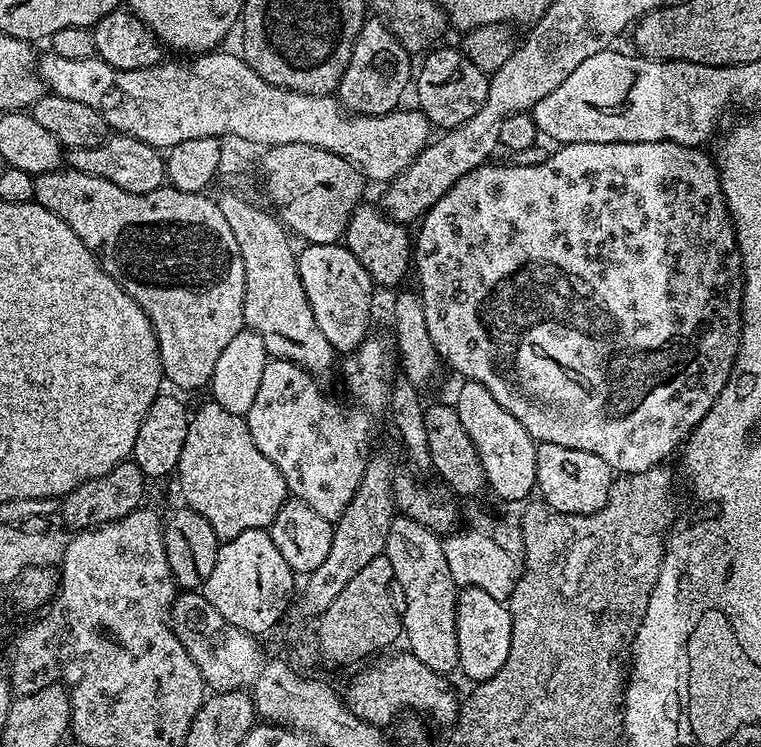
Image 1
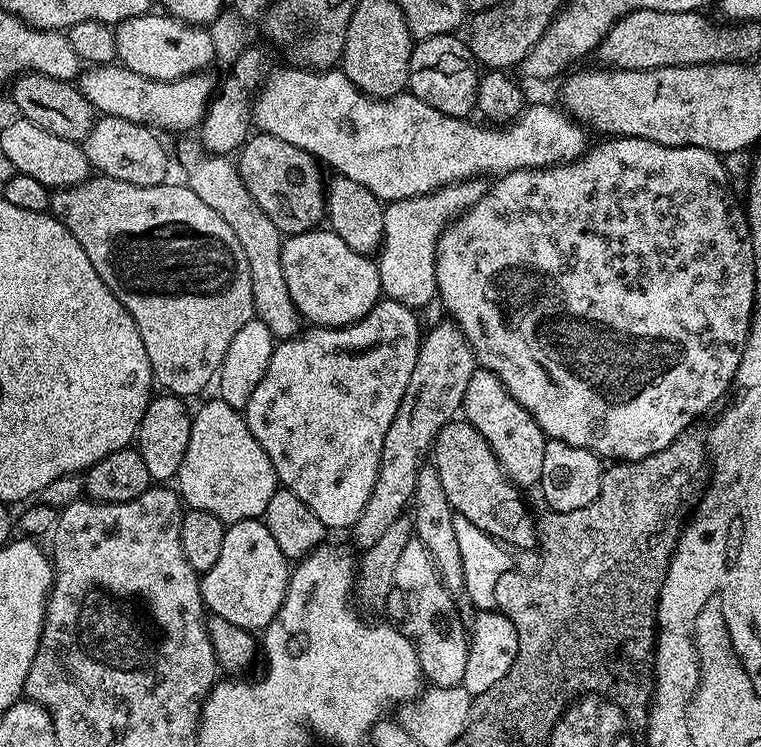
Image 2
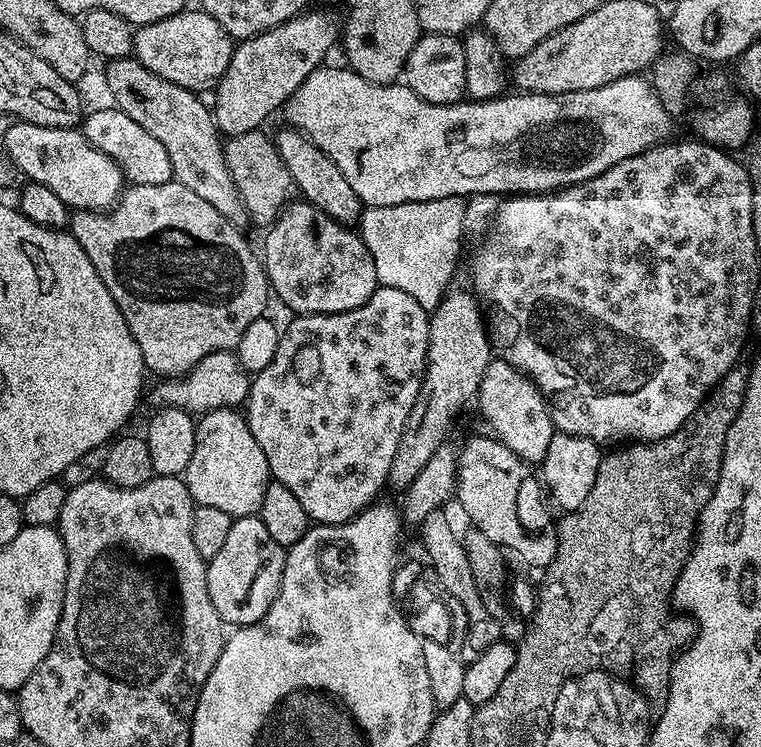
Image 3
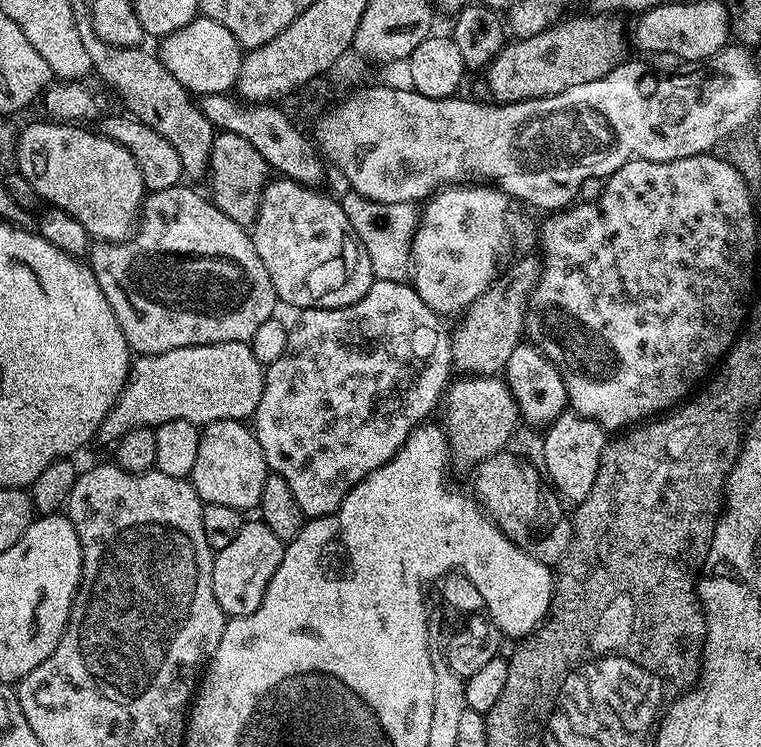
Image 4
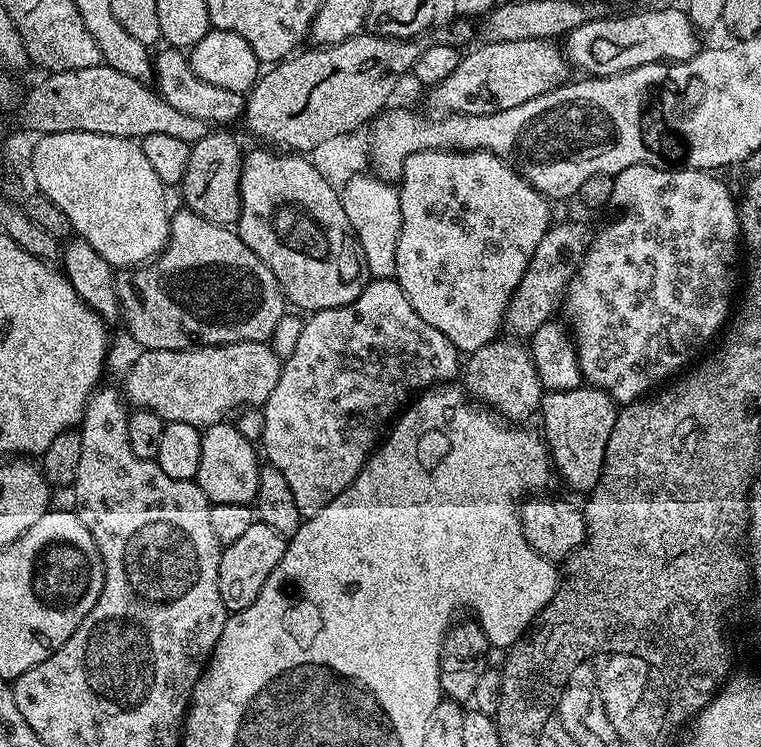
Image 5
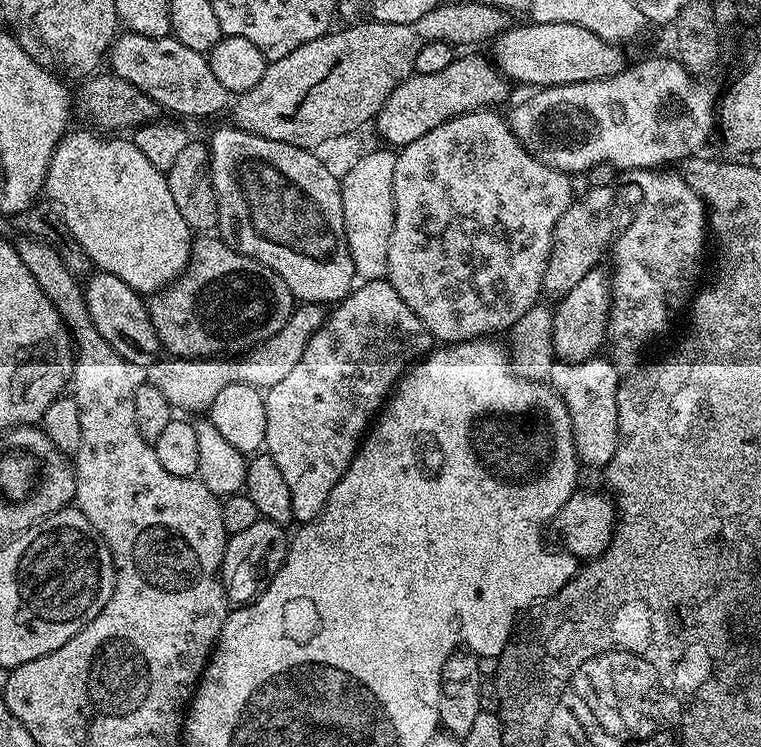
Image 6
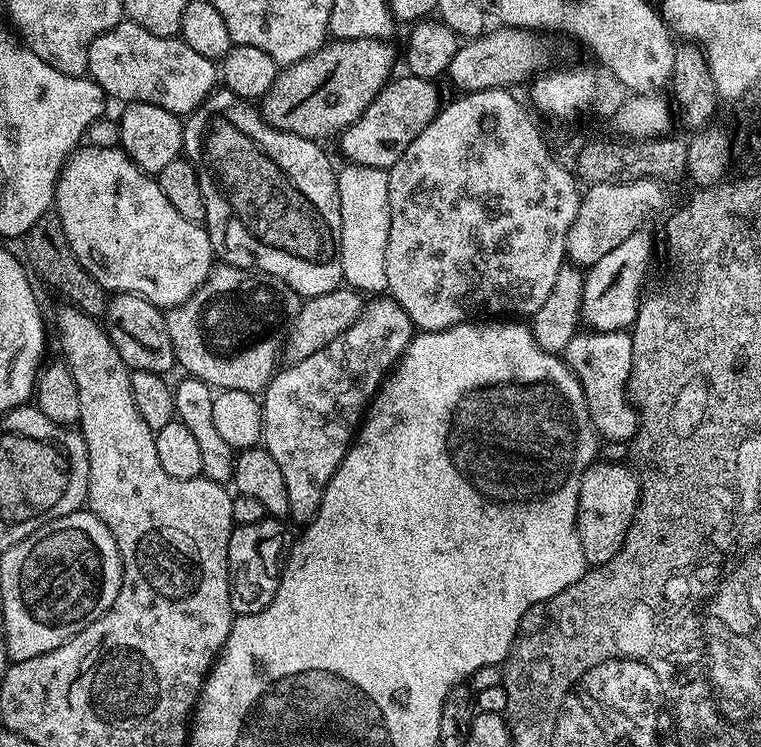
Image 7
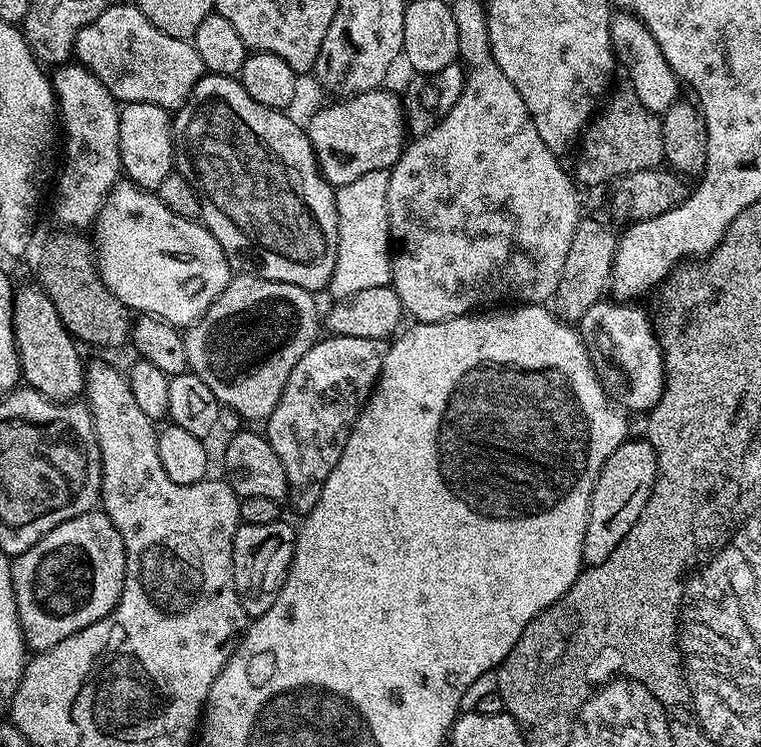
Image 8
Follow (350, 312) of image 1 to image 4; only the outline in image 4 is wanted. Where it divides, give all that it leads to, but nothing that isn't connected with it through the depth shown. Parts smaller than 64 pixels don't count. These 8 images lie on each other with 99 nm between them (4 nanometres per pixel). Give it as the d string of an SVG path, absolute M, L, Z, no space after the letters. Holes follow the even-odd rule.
M287 178L269 179L260 199L260 209L256 221L250 225L250 235L270 282L274 282L277 301L281 305L293 304L296 310L305 308L341 308L358 302L370 290L372 267L366 250L346 218L339 199L327 196L319 187L299 184Z

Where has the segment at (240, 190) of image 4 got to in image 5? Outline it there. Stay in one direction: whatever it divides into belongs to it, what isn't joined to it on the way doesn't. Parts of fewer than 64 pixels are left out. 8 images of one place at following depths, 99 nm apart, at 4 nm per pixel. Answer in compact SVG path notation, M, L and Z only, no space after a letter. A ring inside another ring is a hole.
M210 130L201 140L192 144L186 174L178 185L178 191L184 195L183 207L215 224L235 225L240 218L240 167L243 165L244 156L240 152L240 144L228 130Z

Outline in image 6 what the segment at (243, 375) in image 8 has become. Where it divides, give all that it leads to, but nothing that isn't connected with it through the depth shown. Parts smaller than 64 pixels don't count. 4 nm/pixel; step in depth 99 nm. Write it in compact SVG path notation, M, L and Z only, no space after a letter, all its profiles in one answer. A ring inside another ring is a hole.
M212 234L201 235L193 243L192 256L189 258L188 265L184 268L184 271L175 280L168 283L165 288L161 288L159 292L155 293L148 304L150 322L154 322L154 330L160 339L161 349L173 357L223 357L225 354L246 353L276 334L286 324L287 320L291 318L293 309L293 294L286 286L286 282L282 282L282 278L278 274L274 274L269 268L265 268L264 265L259 264L256 260L244 256L241 252L236 251L232 245L224 243L223 239L217 238Z

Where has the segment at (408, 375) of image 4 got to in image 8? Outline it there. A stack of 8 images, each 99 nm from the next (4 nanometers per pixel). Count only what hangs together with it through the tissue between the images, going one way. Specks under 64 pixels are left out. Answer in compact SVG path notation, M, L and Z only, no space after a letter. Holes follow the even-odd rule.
M328 334L317 339L298 358L298 366L290 370L286 390L282 390L278 406L268 415L266 435L274 454L278 454L278 462L286 470L287 507L299 514L318 506L322 486L326 486L330 470L338 466L338 458L346 450L346 438L350 438L350 430L380 377L385 351L384 340Z

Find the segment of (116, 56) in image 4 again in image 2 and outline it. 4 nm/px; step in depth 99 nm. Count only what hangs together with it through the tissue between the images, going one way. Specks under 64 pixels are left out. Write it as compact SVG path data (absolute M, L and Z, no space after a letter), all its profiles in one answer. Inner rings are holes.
M199 139L196 140L182 141L176 152L174 148L175 159L176 156L180 160L192 156L184 164L183 179L194 190L194 194L198 194L198 198L206 202L206 206L222 209L224 221L230 226L230 230L234 230L234 238L238 238L238 246L242 246L246 254L246 262L250 262L250 268L256 268L256 272L260 272L260 284L264 284L264 280L276 280L276 284L280 284L280 277L283 276L280 261L282 233L278 226L274 226L274 222L266 218L262 206L258 206L258 202L254 202L254 198L246 190L239 167L227 156L200 156L206 152L206 148Z

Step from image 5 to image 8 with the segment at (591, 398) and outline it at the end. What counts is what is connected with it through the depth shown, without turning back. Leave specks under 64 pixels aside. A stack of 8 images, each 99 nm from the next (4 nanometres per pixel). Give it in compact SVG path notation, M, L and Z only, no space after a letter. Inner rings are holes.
M601 302L590 306L586 314L578 321L578 331L586 350L590 354L592 363L596 365L596 374L609 389L620 388L619 403L629 413L641 412L647 414L659 402L664 393L664 352L660 349L657 329L654 320L647 316L632 302Z

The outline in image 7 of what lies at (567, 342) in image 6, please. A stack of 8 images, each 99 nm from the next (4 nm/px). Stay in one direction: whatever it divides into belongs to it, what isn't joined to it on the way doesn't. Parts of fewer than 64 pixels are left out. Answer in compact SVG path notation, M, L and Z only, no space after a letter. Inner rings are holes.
M641 230L630 234L626 242L614 246L610 254L598 258L598 262L587 269L580 319L589 329L597 332L623 332L631 329L642 299L640 286L648 272L648 263L652 260L652 240L646 233L647 231Z

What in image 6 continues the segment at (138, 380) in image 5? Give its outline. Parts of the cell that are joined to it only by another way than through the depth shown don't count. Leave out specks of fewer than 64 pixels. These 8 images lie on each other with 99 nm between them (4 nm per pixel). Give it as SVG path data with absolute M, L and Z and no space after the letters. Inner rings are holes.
M301 303L297 305L291 314L291 318L287 320L286 324L282 326L280 330L270 338L263 341L263 343L257 345L250 351L243 353L240 356L230 357L173 357L166 356L157 360L153 364L149 364L145 369L144 375L147 383L154 385L156 388L164 389L167 395L167 400L171 402L175 409L186 410L188 412L200 412L196 414L202 414L209 411L211 404L214 402L214 398L218 396L218 393L226 386L230 386L234 383L244 383L246 385L252 385L257 388L273 388L278 382L282 382L283 379L290 374L291 370L294 370L295 363L302 358L302 353L306 348L306 344L309 338L313 336L318 329L324 324L324 317L326 310L323 305L320 304L305 304Z

